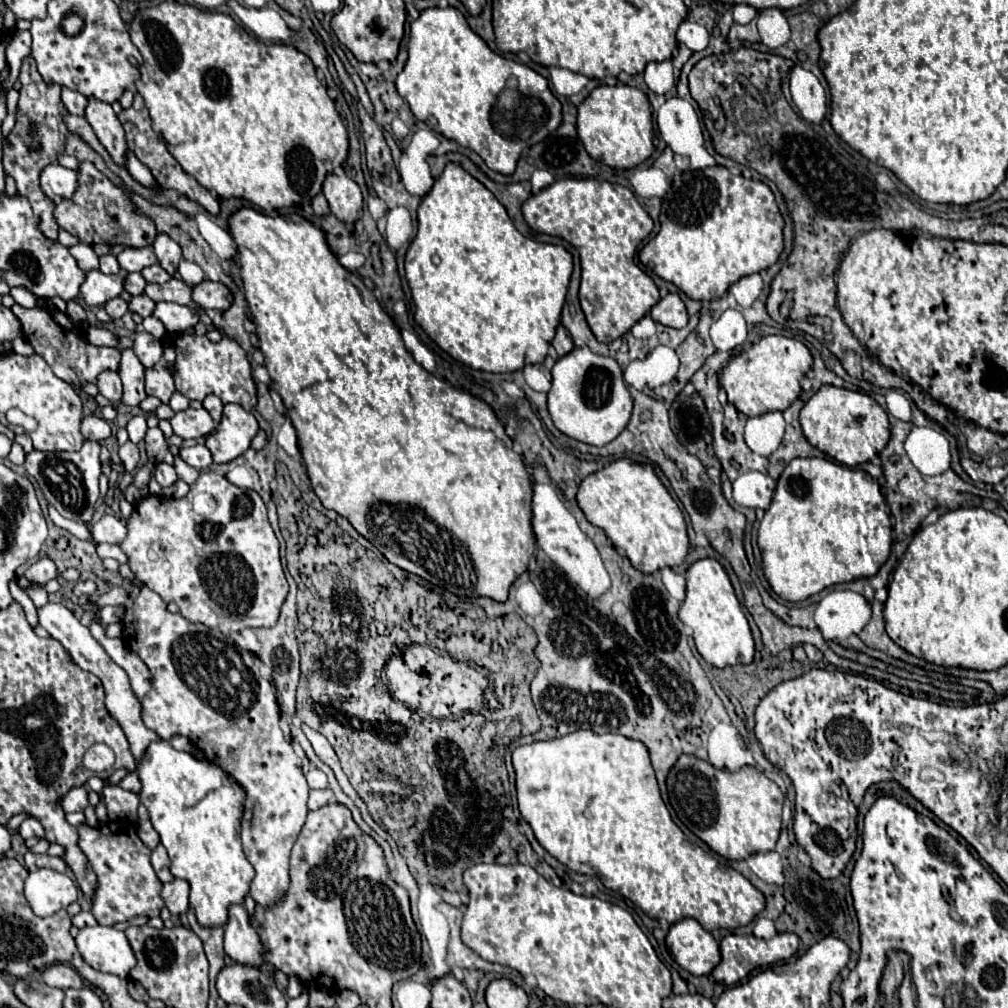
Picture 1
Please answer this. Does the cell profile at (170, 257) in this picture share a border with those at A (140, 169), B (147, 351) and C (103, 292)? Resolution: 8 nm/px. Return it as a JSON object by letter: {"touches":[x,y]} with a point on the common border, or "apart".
{"A":"apart","B":"apart","C":"apart"}

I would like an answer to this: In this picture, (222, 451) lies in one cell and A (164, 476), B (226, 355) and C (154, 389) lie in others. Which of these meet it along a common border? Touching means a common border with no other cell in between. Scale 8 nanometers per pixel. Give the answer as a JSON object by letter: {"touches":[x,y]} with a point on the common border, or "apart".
{"A":"apart","B":{"touches":[238,404]},"C":"apart"}

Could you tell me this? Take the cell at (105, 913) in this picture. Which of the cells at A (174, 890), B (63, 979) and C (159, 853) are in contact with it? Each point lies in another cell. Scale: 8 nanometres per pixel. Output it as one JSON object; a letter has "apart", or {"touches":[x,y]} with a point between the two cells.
{"A":{"touches":[160,895]},"B":"apart","C":{"touches":[153,868]}}

